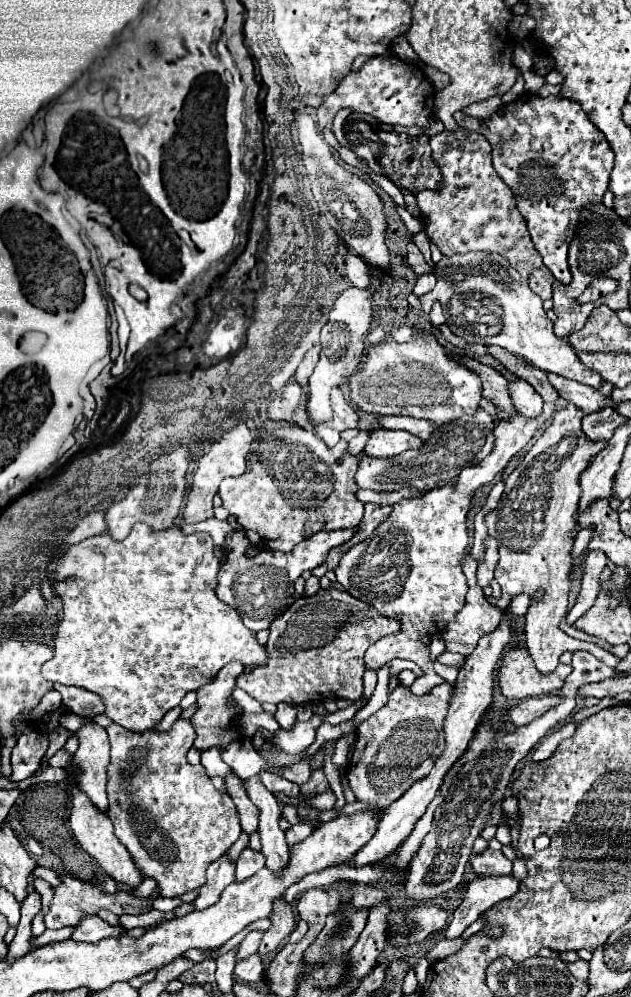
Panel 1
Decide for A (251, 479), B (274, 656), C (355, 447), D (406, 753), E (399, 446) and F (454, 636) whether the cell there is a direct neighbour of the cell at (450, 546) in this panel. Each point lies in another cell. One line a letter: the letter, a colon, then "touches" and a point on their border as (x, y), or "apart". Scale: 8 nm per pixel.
A: touches (407, 497)
B: touches (382, 637)
C: apart
D: touches (426, 693)
E: apart
F: touches (465, 594)

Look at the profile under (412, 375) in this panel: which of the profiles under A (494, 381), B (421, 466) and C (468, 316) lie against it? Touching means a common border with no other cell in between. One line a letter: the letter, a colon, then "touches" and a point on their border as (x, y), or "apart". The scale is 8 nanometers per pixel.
A: touches (467, 369)
B: touches (457, 418)
C: apart

